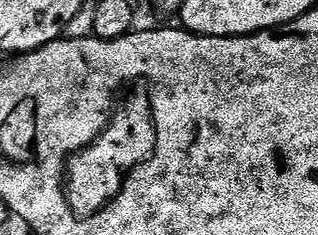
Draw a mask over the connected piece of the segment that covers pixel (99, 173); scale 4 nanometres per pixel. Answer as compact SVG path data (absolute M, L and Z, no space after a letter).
M142 93L123 103L121 101L105 131L88 148L75 153L68 162L65 190L70 208L80 218L101 212L118 196L127 176L154 155L157 141L149 97Z

